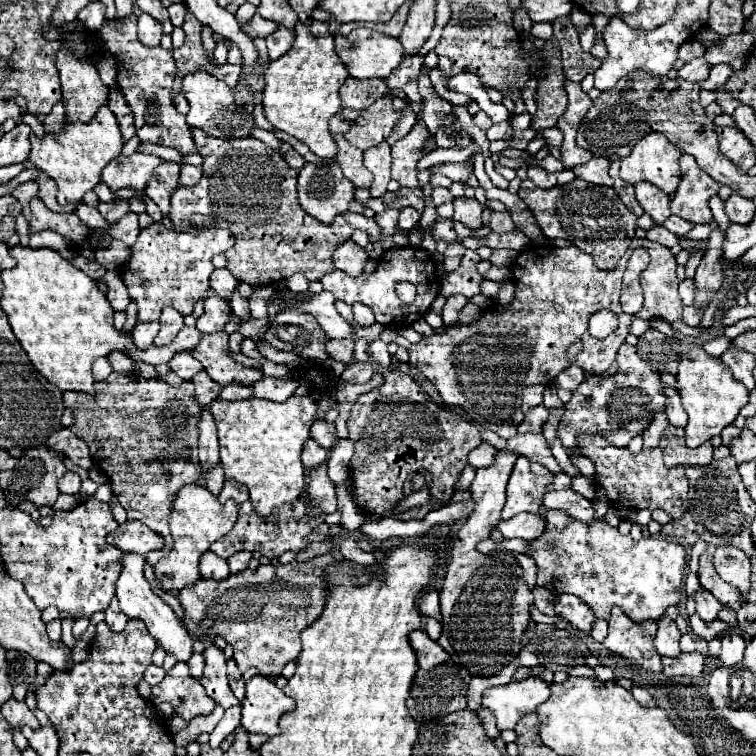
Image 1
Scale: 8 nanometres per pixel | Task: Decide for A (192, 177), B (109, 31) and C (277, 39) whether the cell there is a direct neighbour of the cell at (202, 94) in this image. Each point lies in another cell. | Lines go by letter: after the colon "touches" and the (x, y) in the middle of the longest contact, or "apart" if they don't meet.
A: apart
B: touches (187, 122)
C: apart

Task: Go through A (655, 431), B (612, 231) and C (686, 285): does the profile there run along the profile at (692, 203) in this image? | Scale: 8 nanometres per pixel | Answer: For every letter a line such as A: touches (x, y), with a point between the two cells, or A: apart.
A: apart
B: apart
C: apart

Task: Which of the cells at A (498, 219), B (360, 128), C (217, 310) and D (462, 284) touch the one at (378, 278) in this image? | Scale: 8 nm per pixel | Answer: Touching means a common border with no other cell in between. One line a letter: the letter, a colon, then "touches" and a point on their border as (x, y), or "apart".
A: apart
B: apart
C: apart
D: touches (439, 284)

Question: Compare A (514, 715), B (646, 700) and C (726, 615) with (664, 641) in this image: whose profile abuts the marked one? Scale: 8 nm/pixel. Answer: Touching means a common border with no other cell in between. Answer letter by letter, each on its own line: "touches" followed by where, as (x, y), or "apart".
A: apart
B: apart
C: apart

